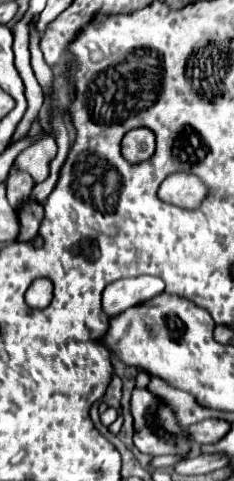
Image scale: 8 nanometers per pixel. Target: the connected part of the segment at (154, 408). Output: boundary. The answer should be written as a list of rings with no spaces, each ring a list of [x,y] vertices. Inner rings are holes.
[[[134,389],[132,399],[130,399],[130,413],[134,417],[134,437],[132,437],[132,441],[142,453],[156,457],[156,455],[164,455],[164,453],[188,455],[192,451],[188,437],[186,437],[184,429],[178,425],[178,421],[174,419],[172,411],[162,401],[158,401],[148,389]]]

